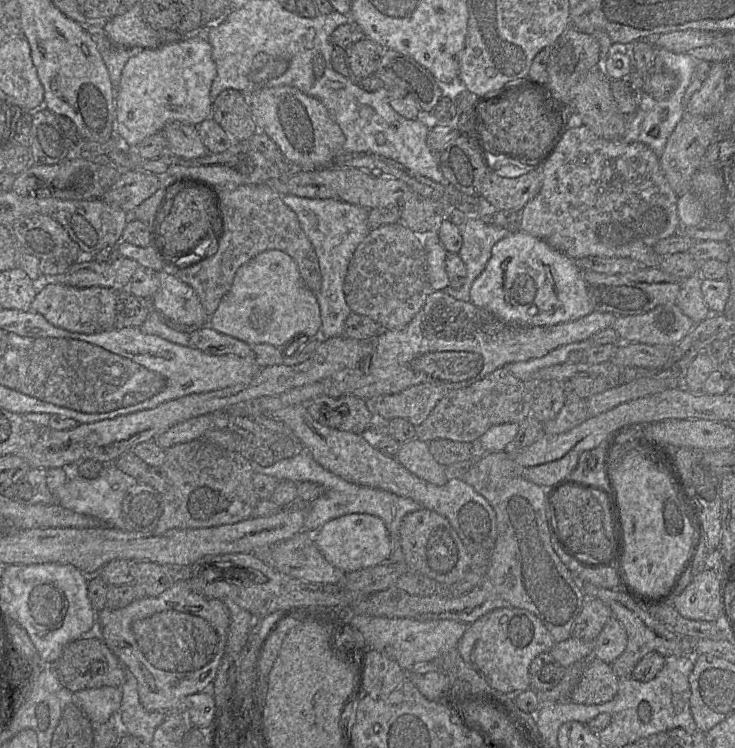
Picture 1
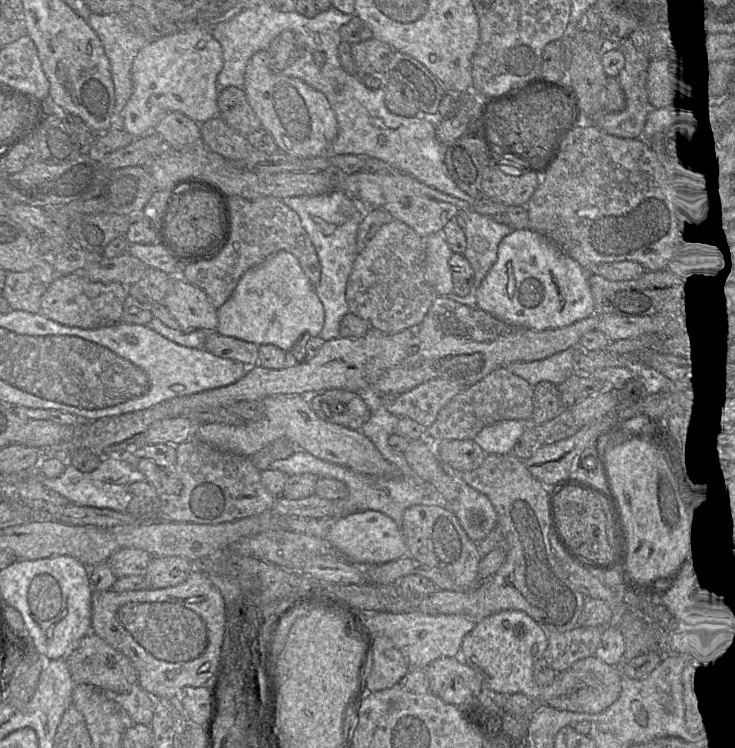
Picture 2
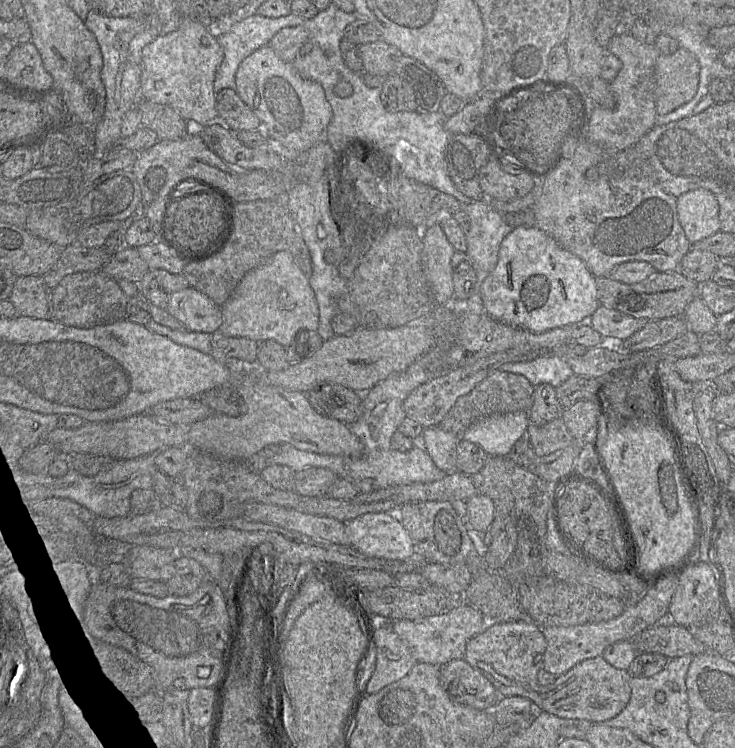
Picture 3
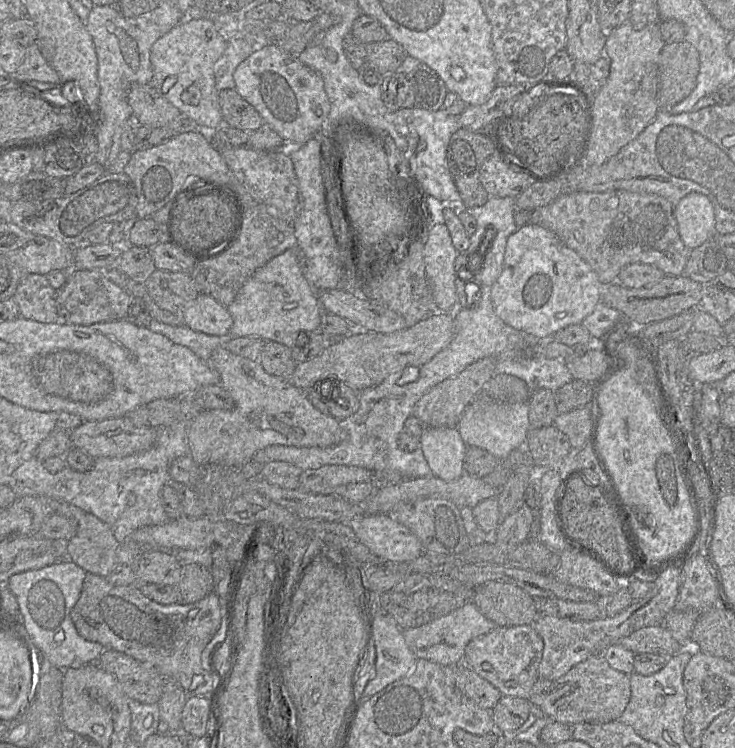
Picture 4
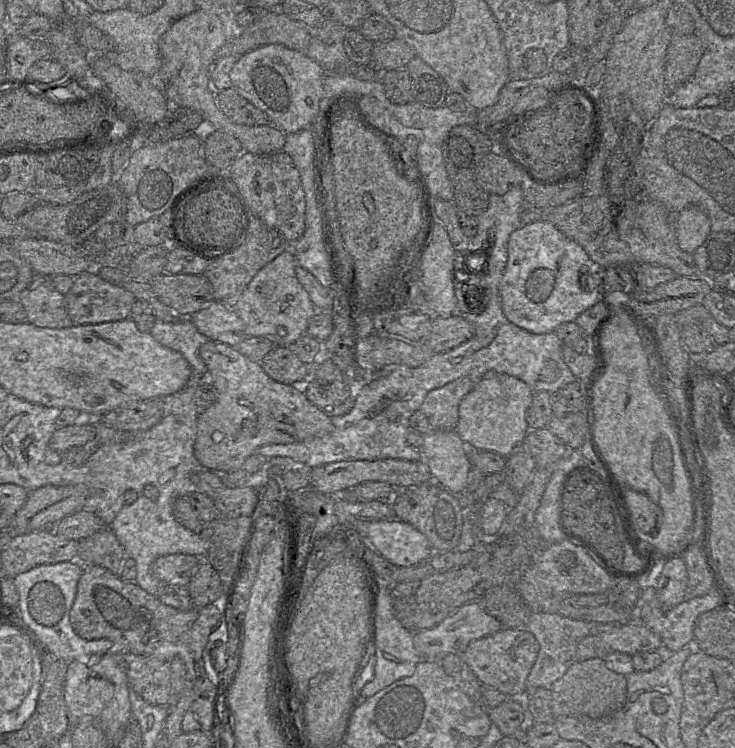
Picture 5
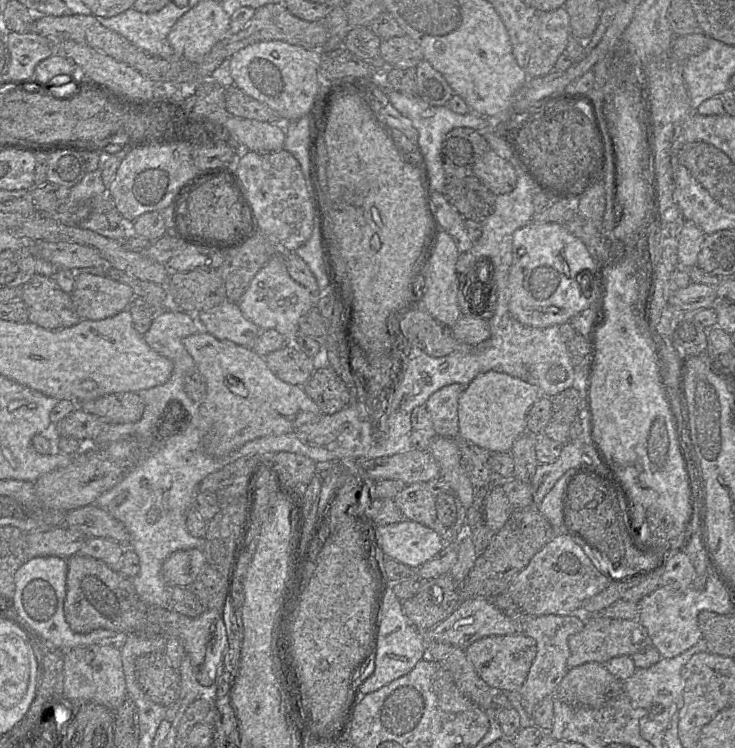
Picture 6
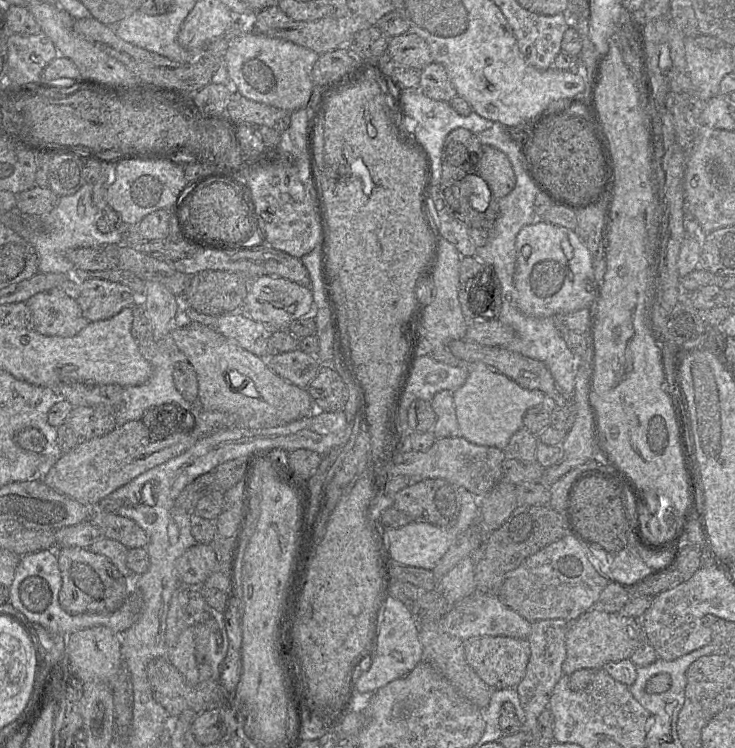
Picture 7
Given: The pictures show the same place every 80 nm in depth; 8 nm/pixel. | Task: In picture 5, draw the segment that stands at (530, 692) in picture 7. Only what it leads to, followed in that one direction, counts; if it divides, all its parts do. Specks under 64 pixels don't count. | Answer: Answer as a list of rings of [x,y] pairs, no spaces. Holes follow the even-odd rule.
[[[532,613],[526,629],[530,631],[539,643],[537,659],[526,679],[526,689],[537,687],[550,688],[560,679],[568,668],[576,662],[576,650],[578,643],[585,637],[608,630],[611,625],[605,623],[594,623],[583,620],[574,620],[560,614]]]

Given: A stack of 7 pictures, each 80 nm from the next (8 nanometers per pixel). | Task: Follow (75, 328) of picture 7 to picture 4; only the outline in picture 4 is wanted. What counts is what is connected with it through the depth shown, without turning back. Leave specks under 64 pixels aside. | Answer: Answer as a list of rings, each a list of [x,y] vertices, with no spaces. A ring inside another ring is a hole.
[[[24,274],[12,297],[21,317],[42,323],[59,322],[57,290],[50,285],[46,275]]]

